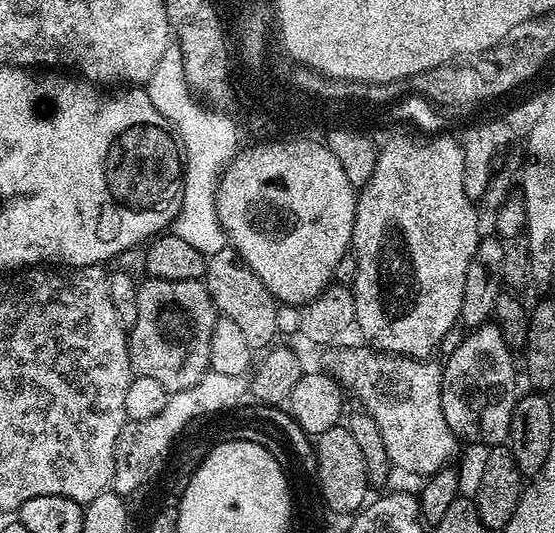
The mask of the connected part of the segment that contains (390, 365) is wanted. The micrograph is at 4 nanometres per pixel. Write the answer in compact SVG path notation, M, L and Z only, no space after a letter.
M360 344L356 350L335 350L327 358L326 373L343 388L355 393L358 404L376 421L381 438L385 444L385 452L392 467L407 469L422 476L430 476L444 469L447 462L455 454L457 439L445 420L445 412L441 408L441 388L443 387L443 371L440 363L434 360L407 357L403 354L390 354L383 350L372 349L370 345Z

